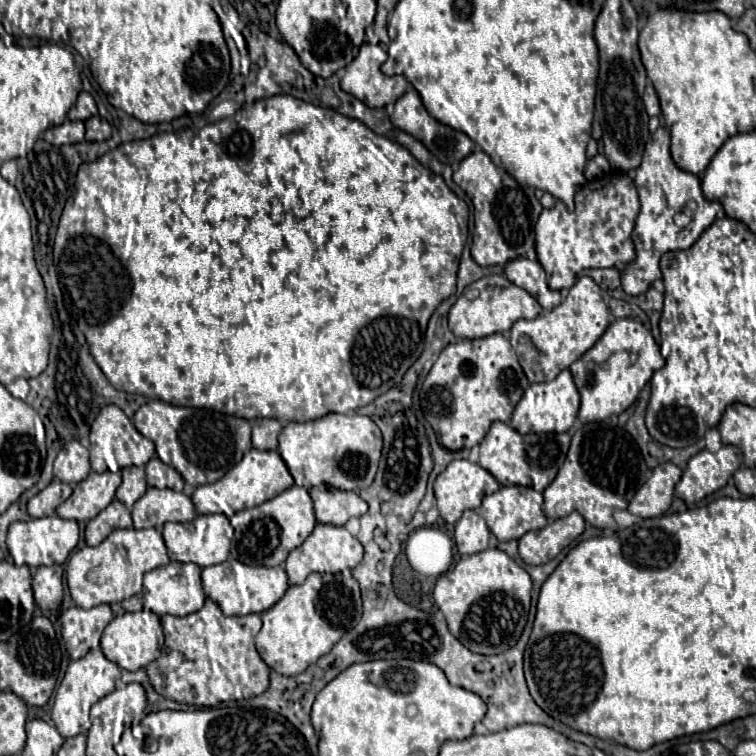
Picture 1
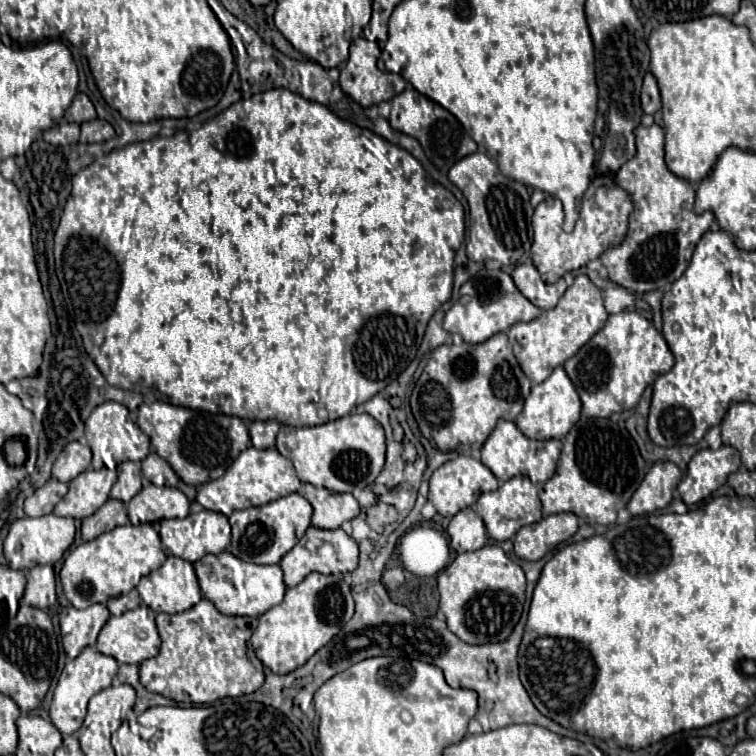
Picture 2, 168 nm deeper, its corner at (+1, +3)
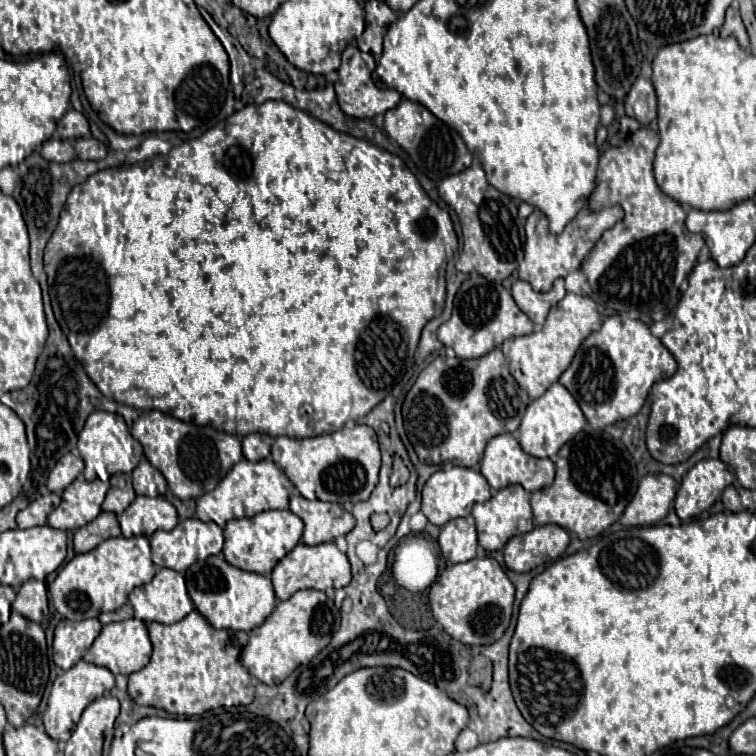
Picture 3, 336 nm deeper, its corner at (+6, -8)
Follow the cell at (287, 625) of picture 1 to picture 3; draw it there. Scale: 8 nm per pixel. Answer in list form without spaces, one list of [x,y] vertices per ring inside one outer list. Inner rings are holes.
[[[299,590],[289,600],[279,602],[271,616],[249,632],[249,644],[243,648],[241,660],[251,676],[267,686],[281,684],[295,668],[317,656],[337,632],[341,622],[339,608],[321,590]]]

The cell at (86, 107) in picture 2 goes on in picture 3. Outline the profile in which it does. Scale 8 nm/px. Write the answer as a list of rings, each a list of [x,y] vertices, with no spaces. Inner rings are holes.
[[[71,108],[57,122],[57,134],[59,134],[59,138],[67,138],[67,140],[75,140],[75,138],[81,138],[81,136],[91,136],[89,122],[81,112]]]

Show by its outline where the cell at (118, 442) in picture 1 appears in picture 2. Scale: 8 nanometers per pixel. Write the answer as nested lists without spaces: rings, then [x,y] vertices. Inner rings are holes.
[[[106,401],[106,403],[98,405],[94,409],[94,413],[90,413],[90,417],[86,419],[86,439],[88,439],[88,445],[92,451],[92,461],[88,469],[90,467],[92,469],[106,467],[108,471],[116,473],[116,480],[119,463],[142,461],[150,451],[148,436],[134,425],[134,421],[130,419],[130,411],[116,401]]]

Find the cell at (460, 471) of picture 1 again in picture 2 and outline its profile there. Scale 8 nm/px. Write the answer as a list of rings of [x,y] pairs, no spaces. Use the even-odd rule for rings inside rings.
[[[458,455],[432,473],[428,501],[442,517],[454,517],[460,509],[478,501],[486,475],[490,475],[490,469],[482,461]]]

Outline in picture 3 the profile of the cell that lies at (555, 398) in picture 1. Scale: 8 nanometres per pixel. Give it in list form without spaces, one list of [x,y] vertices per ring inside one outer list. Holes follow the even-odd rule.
[[[555,382],[541,398],[529,402],[527,412],[521,418],[521,426],[519,426],[519,444],[531,456],[553,458],[565,442],[569,442],[577,432],[581,432],[583,426],[585,426],[585,416],[579,404],[563,384]]]

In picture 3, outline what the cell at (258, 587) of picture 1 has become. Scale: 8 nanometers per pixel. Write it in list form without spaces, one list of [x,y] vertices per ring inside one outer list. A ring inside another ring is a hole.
[[[211,556],[207,560],[193,564],[185,572],[185,582],[187,582],[187,590],[195,608],[215,628],[249,632],[257,628],[259,624],[263,624],[277,604],[277,596],[275,596],[269,576],[243,572],[231,566],[223,556]]]

